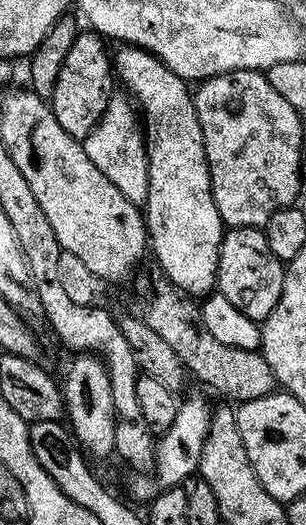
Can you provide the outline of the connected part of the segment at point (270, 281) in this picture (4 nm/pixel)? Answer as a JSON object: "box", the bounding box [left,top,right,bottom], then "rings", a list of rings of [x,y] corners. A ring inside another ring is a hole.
{"box":[215,227,285,321],"rings":[[[234,227],[224,232],[215,290],[222,297],[226,297],[226,301],[230,301],[234,309],[246,313],[246,317],[263,321],[272,312],[274,305],[278,305],[285,270],[285,264],[278,257],[274,257],[274,253],[270,253],[270,245],[261,228]]]}

